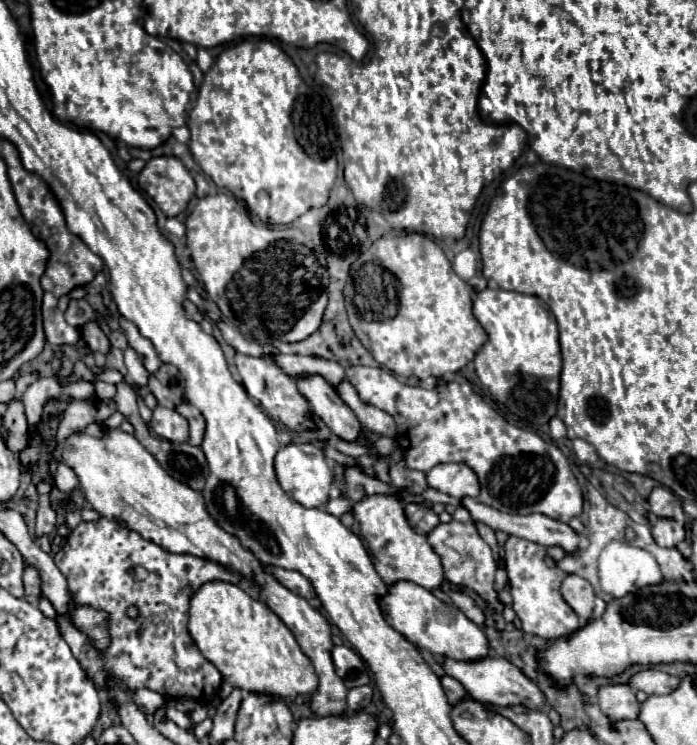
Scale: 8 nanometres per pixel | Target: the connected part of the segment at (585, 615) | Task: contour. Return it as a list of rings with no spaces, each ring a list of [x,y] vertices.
[[[567,575],[561,585],[561,597],[567,601],[567,605],[583,619],[587,621],[593,613],[593,601],[595,593],[593,587],[579,575]]]

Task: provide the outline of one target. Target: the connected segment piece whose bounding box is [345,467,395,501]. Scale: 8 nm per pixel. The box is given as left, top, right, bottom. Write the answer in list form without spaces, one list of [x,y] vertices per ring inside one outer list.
[[[347,467],[345,477],[347,477],[347,497],[351,501],[359,501],[371,493],[395,493],[395,489],[391,485],[381,483],[379,479],[367,477],[357,467]]]

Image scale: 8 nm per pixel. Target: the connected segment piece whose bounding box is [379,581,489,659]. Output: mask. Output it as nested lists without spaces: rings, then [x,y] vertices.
[[[395,581],[389,585],[387,593],[379,597],[379,605],[385,607],[385,619],[391,627],[405,635],[413,645],[429,649],[435,655],[451,659],[481,659],[481,655],[489,653],[485,633],[473,621],[457,611],[457,607],[443,603],[431,591],[411,581]]]

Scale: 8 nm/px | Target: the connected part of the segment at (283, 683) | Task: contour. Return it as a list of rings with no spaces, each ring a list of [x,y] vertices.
[[[209,581],[201,585],[189,601],[189,633],[197,643],[199,651],[211,661],[225,681],[233,687],[241,687],[251,693],[265,693],[295,703],[307,703],[311,693],[317,689],[317,675],[309,657],[299,649],[289,627],[267,607],[267,603],[251,599],[239,585],[227,581]]]

